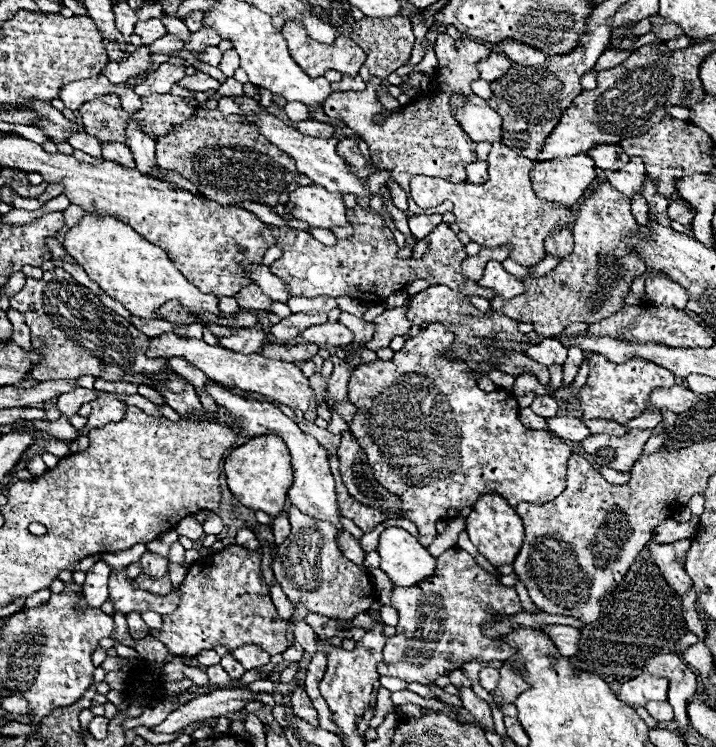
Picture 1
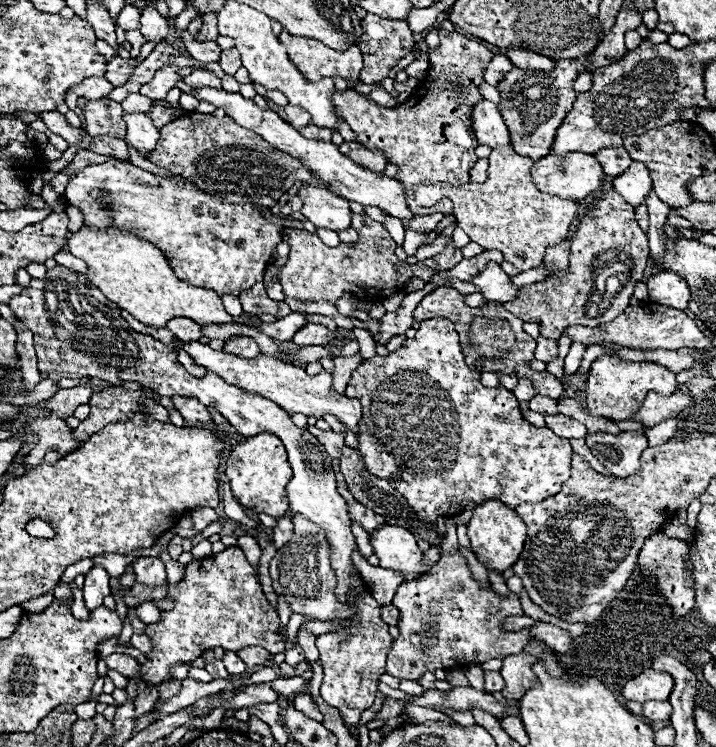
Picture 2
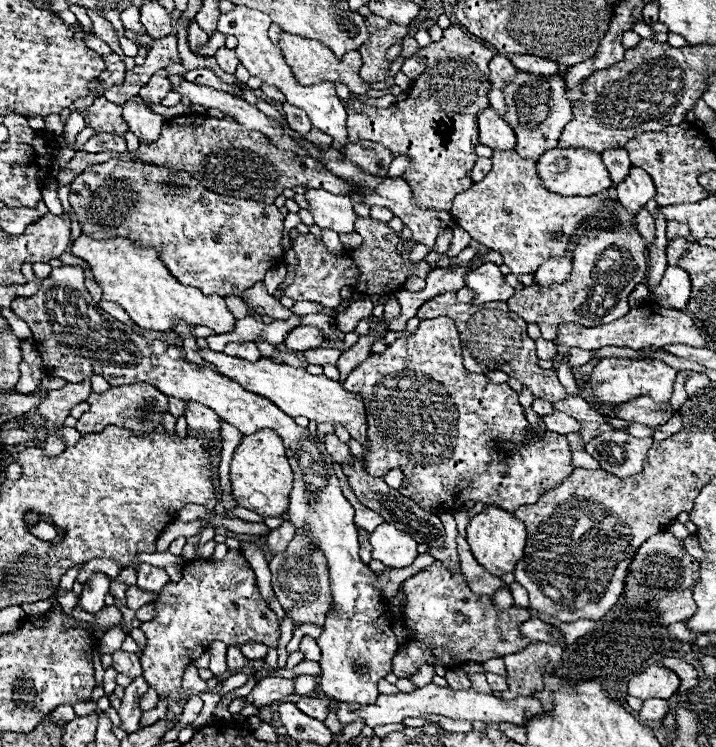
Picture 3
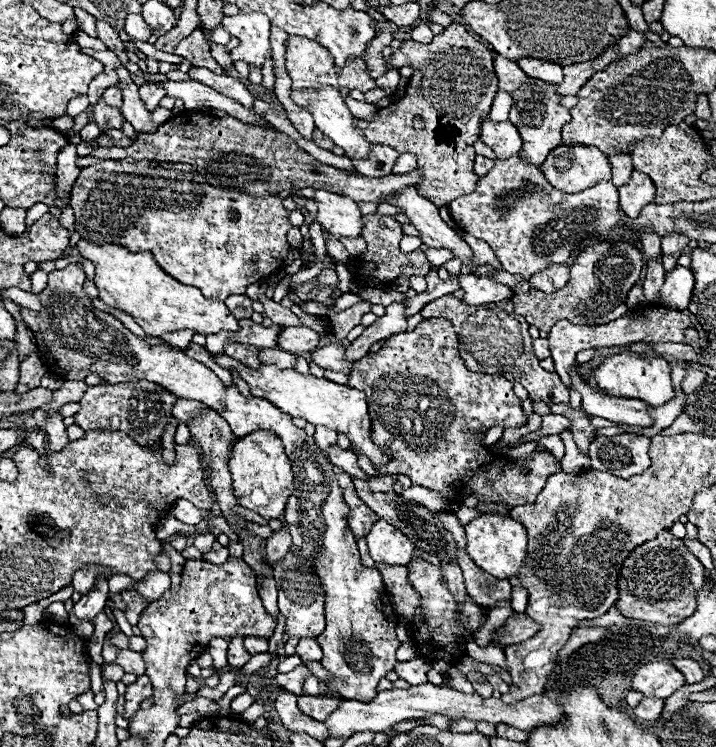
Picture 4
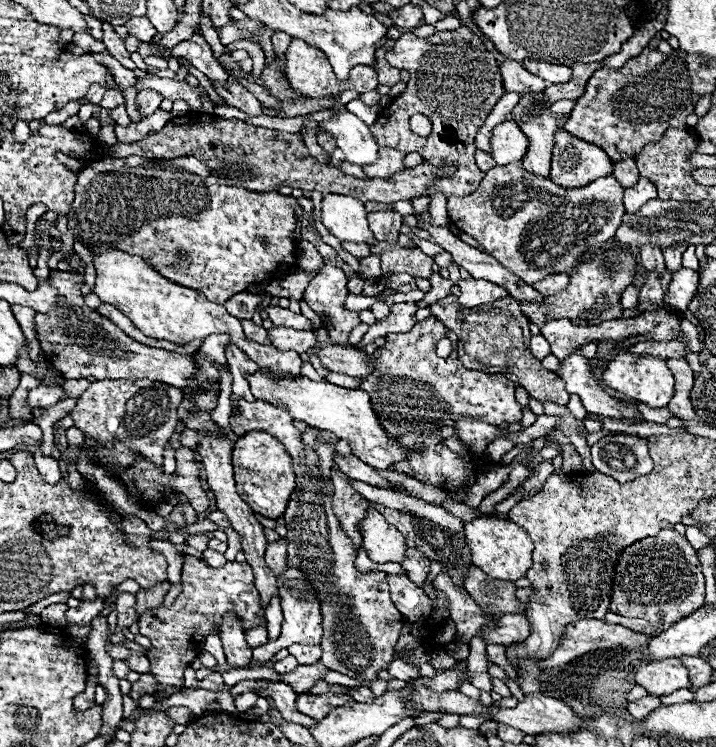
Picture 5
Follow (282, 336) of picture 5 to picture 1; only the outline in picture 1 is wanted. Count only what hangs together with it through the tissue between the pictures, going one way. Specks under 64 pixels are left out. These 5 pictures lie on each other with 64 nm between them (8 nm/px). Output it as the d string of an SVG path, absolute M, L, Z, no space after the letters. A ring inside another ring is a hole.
M328 322L322 326L306 328L300 338L308 344L328 344L328 346L348 346L354 340L354 334L340 322Z

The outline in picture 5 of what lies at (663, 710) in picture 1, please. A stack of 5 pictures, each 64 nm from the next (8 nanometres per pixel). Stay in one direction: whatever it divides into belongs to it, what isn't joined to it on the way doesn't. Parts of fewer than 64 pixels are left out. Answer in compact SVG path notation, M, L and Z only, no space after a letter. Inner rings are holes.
M646 696L646 698L640 698L636 702L630 702L628 704L628 712L636 718L636 720L646 720L656 708L660 708L660 700L654 698L654 696Z

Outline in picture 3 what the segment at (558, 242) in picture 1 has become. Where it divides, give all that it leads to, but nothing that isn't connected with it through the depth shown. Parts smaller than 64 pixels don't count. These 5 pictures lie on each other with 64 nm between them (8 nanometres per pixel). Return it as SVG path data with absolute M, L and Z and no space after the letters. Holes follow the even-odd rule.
M564 254L562 258L550 258L536 270L536 284L550 286L554 282L562 284L564 276L570 274L570 254Z

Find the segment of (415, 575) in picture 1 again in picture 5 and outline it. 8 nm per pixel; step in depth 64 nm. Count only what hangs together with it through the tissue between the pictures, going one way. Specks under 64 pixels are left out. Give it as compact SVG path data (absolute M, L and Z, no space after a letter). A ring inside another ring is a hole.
M372 506L368 508L368 518L360 522L362 526L362 544L370 556L370 560L378 564L386 562L402 562L406 556L406 540L404 536L384 520L380 512Z

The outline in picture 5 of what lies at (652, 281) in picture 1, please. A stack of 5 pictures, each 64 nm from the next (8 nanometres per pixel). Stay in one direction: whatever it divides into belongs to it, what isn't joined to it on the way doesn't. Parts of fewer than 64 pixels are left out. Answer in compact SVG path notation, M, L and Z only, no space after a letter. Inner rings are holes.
M680 268L672 274L672 280L664 292L664 304L668 304L676 312L684 312L696 294L698 288L698 272Z

